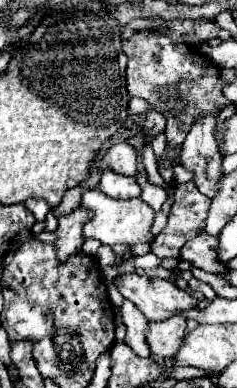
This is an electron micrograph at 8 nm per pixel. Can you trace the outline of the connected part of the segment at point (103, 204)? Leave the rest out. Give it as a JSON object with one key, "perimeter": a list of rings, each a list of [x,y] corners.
{"perimeter":[[[87,190],[83,194],[81,206],[93,212],[91,222],[87,222],[84,226],[83,234],[86,239],[94,238],[99,240],[101,244],[113,246],[113,244],[125,244],[125,246],[135,246],[139,242],[153,242],[153,234],[151,234],[151,224],[153,224],[153,216],[155,212],[141,200],[141,198],[129,198],[129,200],[115,200],[109,198],[107,194],[103,194],[101,190]]]}

